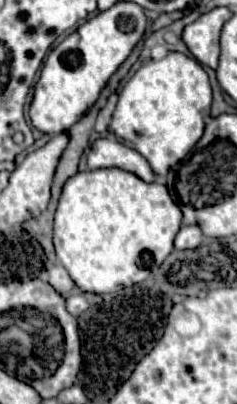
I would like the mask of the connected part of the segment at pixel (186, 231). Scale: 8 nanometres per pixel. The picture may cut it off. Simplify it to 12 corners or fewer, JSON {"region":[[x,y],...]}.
{"region":[[182,226],[174,246],[194,250],[202,244],[198,226]]}

